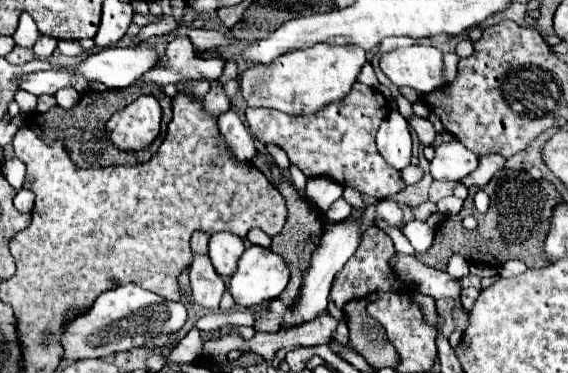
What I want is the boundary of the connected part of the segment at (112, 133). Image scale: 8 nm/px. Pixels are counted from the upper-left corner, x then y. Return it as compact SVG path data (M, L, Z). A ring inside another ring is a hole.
M139 97L107 121L107 137L121 151L147 149L159 135L161 107L155 97Z

